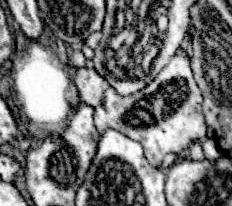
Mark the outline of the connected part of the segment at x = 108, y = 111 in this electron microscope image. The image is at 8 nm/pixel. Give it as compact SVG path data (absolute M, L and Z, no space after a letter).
M176 53L170 63L156 75L152 83L132 95L118 95L112 87L106 89L102 105L96 107L94 123L100 133L116 129L144 147L146 159L160 167L166 153L182 153L192 141L206 141L206 123L202 115L202 93L194 81L190 59L186 53Z

